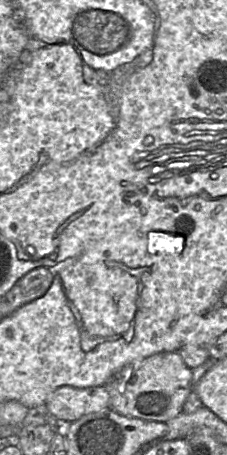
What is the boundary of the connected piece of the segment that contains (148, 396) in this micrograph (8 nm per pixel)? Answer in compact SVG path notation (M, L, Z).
M161 352L124 365L104 387L110 395L110 408L117 413L166 423L184 413L184 404L193 390L192 371L178 352Z

